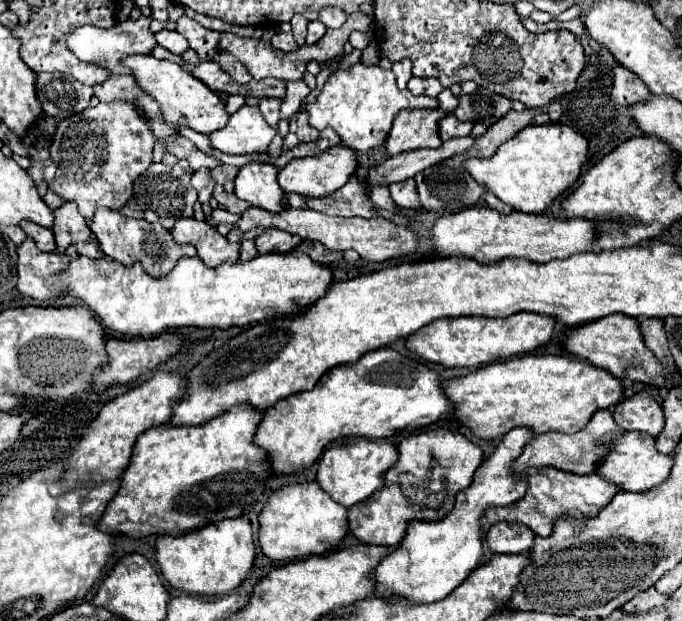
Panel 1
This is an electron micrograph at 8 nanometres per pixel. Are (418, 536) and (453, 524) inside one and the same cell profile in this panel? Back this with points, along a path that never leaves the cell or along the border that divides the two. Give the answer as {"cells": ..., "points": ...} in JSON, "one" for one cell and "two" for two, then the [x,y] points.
{"cells":"one","points":[[436,529]]}

